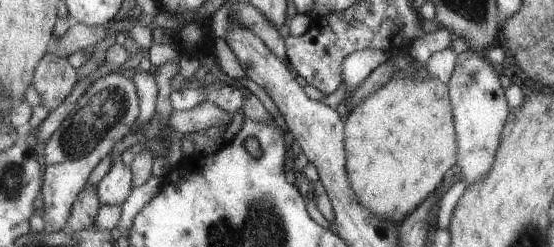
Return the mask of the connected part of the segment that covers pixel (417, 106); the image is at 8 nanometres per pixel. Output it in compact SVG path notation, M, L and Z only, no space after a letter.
M405 75L401 79L390 78L384 85L369 93L368 96L360 100L343 120L343 146L345 149L345 169L348 173L349 182L352 185L353 192L361 206L368 208L373 214L378 214L381 218L386 218L394 223L399 221L410 213L430 192L432 192L442 181L443 175L450 168L454 168L457 143L455 133L455 122L453 113L450 113L449 91L446 91L446 85L440 83L437 78L425 78L421 82L414 76Z

